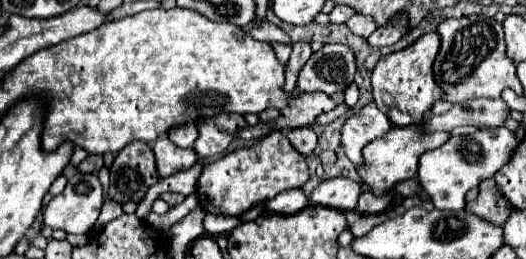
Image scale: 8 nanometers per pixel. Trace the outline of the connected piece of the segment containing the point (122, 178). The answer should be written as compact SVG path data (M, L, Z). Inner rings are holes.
M135 141L119 151L111 165L109 197L119 205L125 205L127 201L139 203L145 191L157 183L157 179L159 177L151 147L147 143Z

